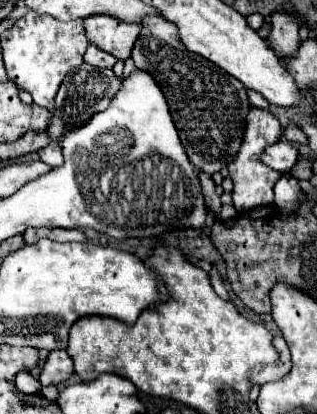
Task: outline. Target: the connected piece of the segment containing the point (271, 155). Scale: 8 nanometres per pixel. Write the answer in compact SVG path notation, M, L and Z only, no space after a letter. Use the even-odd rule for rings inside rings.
M279 140L279 142L271 144L269 148L265 148L265 152L261 154L261 162L269 164L269 168L273 168L281 174L287 174L295 166L297 156L299 156L297 148L291 142Z

